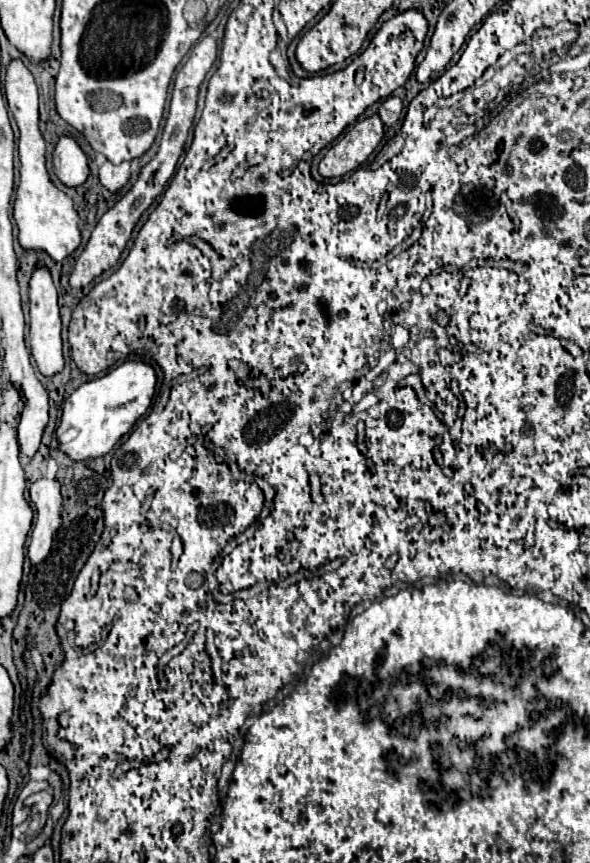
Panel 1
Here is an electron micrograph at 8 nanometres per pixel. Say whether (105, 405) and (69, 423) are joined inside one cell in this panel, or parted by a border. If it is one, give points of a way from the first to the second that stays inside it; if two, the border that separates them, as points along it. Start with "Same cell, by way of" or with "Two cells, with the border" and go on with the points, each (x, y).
Same cell, by way of (89, 414)

